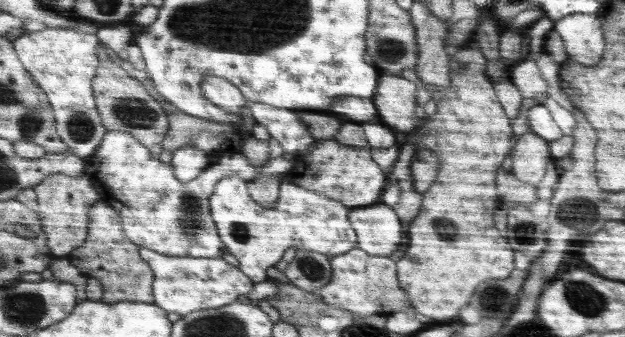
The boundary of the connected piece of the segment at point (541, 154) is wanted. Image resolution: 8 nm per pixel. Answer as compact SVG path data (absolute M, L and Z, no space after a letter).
M535 133L524 134L519 137L515 154L511 156L514 177L533 187L538 187L540 180L546 174L546 167L551 158L548 140Z

